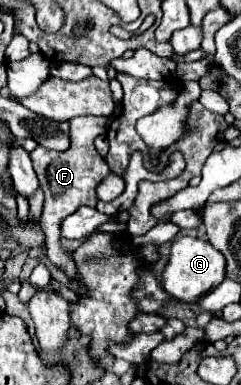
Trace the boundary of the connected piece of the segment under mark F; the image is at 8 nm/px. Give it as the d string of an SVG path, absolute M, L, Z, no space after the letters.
M78 116L69 121L69 151L49 151L47 147L37 147L33 149L31 161L33 169L39 177L39 185L45 193L45 207L43 207L43 217L41 217L41 229L45 231L45 245L47 245L47 255L49 259L59 265L69 279L75 279L77 269L69 257L69 253L61 247L61 235L59 235L59 223L67 215L75 213L79 207L97 205L97 185L111 173L107 161L97 153L95 149L95 137L107 133L113 116Z

